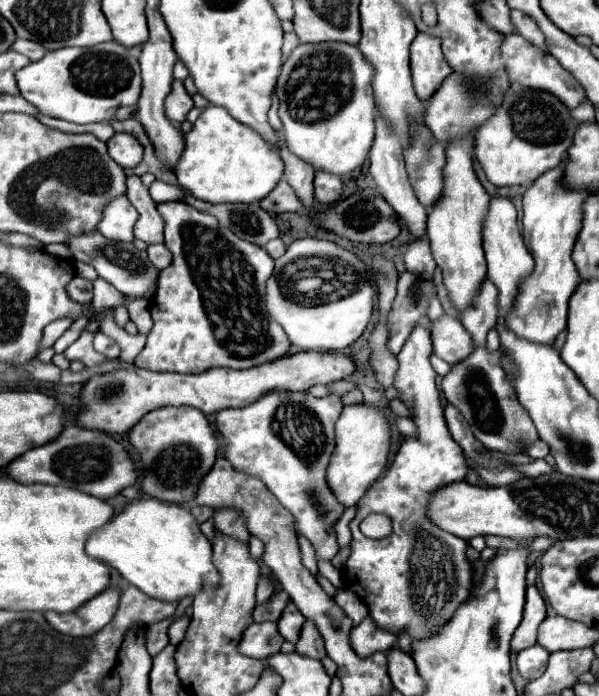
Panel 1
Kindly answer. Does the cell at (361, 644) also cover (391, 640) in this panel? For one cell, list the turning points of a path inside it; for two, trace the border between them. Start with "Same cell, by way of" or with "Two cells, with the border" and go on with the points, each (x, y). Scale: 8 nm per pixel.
Same cell, by way of (376, 646)

